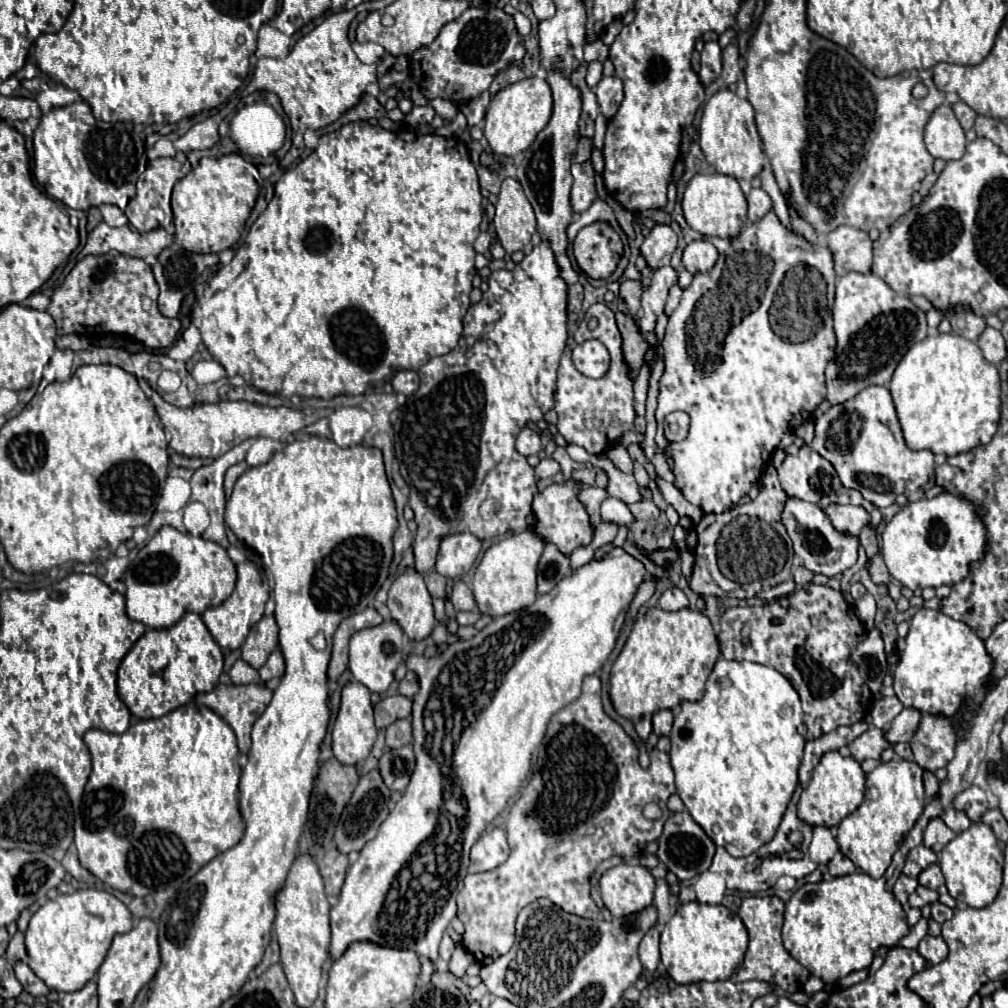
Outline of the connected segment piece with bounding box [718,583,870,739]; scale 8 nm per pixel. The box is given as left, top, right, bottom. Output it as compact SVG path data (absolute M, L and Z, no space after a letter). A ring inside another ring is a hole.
M814 583L760 607L726 609L720 619L720 633L718 633L720 651L726 659L736 659L736 661L748 659L754 663L772 665L790 679L790 683L796 687L802 699L802 709L806 713L804 721L806 721L810 739L830 733L840 725L852 725L866 717L868 705L864 703L864 699L868 697L870 701L870 689L858 675L856 665L850 661L850 655L856 649L854 643L860 643L860 639L864 639L864 625L856 617L854 609L846 603L842 591L836 591L824 585L814 585ZM774 617L780 619L780 625L772 623Z

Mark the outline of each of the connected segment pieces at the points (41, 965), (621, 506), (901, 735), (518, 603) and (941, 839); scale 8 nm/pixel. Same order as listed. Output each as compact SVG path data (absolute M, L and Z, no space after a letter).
M80 889L48 899L30 919L26 929L26 951L30 969L54 991L82 989L102 965L112 937L132 929L128 907L108 891Z
M608 497L602 501L602 521L612 521L616 525L630 527L634 521L634 515L630 513L628 505L616 497Z
M910 707L902 709L900 715L894 717L894 721L890 723L888 729L884 729L886 733L886 739L890 743L900 743L900 741L910 741L918 729L918 723L920 723L920 717L922 713L920 711L914 711Z
M514 533L512 537L492 545L486 549L480 565L476 567L472 579L472 593L480 613L490 617L500 617L510 611L520 611L528 607L536 599L536 565L540 561L544 541L538 539L534 533Z
M936 817L936 819L930 819L930 823L924 831L924 845L928 849L932 849L934 853L940 853L946 847L946 843L950 843L954 837L956 837L956 833L952 829L948 829L940 817Z

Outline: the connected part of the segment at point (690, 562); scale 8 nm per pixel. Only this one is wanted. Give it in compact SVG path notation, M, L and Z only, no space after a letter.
M683 551L680 556L680 565L682 574L685 577L691 576L694 566L694 553L692 551Z

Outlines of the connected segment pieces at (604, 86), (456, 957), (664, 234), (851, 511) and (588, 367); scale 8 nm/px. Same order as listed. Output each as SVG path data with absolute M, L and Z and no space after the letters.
M616 75L602 77L600 83L596 85L596 97L598 97L600 111L604 113L606 119L610 119L618 111L620 101L624 97L624 93L622 93L622 81Z
M458 949L456 953L452 953L452 959L448 961L448 971L462 979L466 975L466 969L468 969L470 963L472 963L470 953L466 949Z
M656 225L640 247L640 255L646 259L646 265L656 271L664 265L670 265L670 257L676 249L676 233L670 225Z
M832 503L826 507L826 513L836 529L852 533L852 535L860 535L860 529L870 521L868 511L864 507L856 507L856 505Z
M596 339L576 345L572 353L572 361L582 375L592 377L592 379L600 379L602 375L606 375L610 367L610 355L606 347Z

